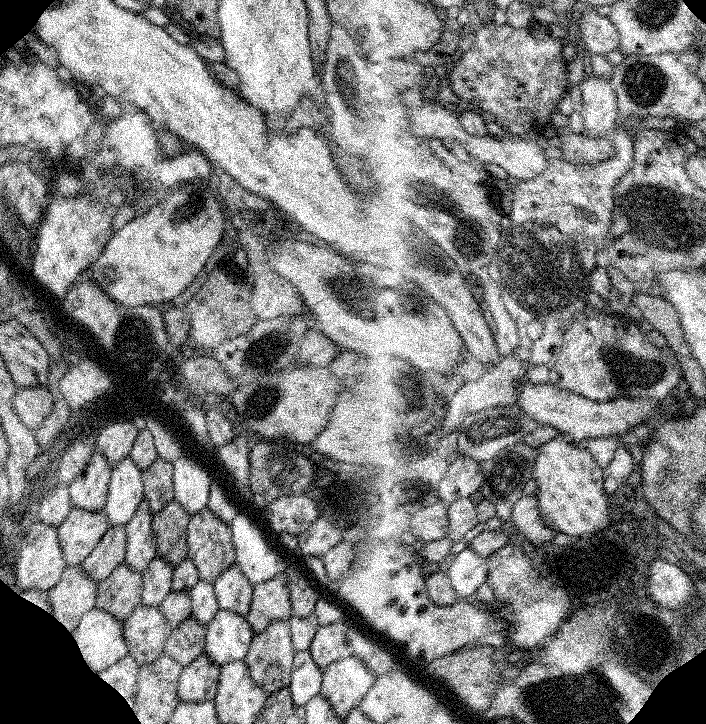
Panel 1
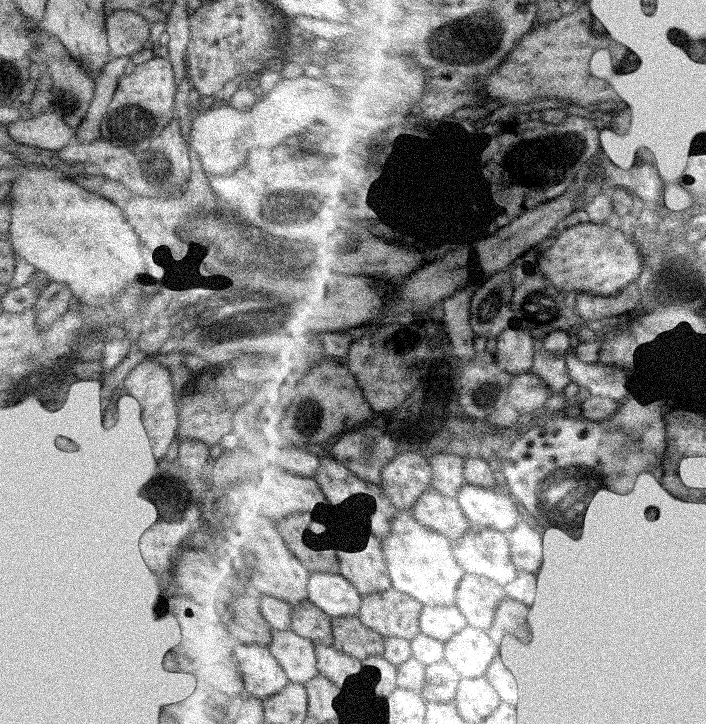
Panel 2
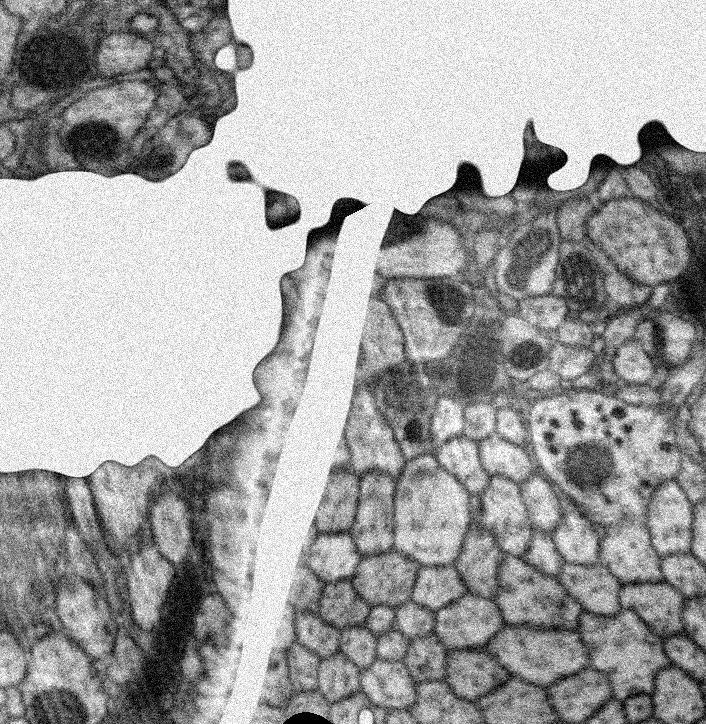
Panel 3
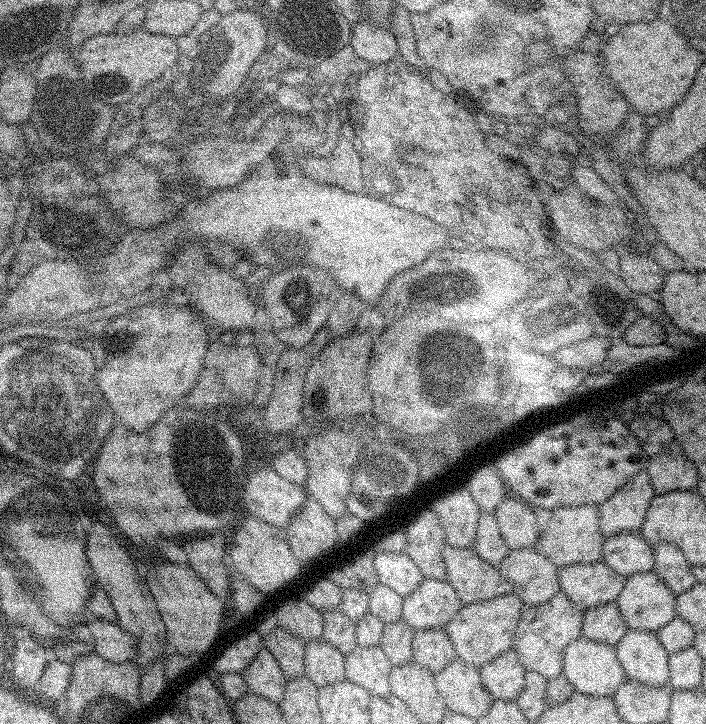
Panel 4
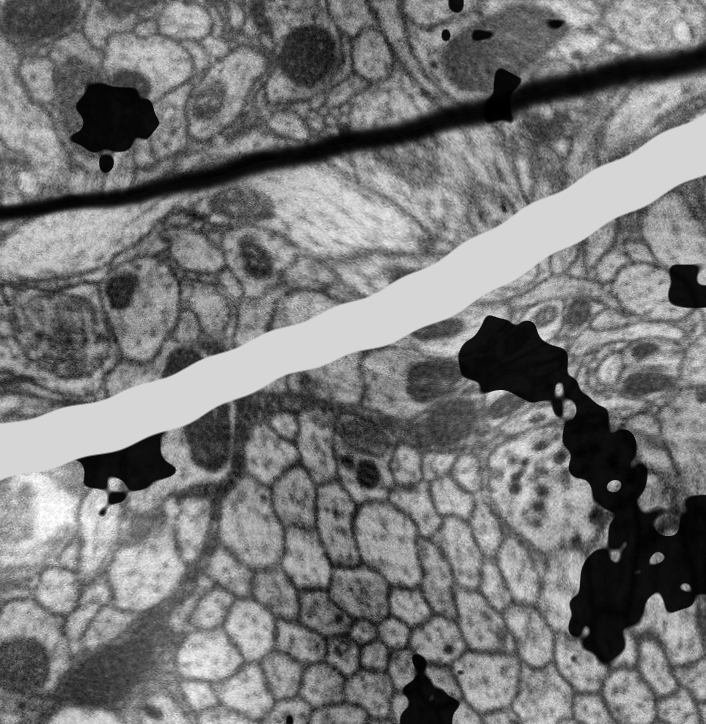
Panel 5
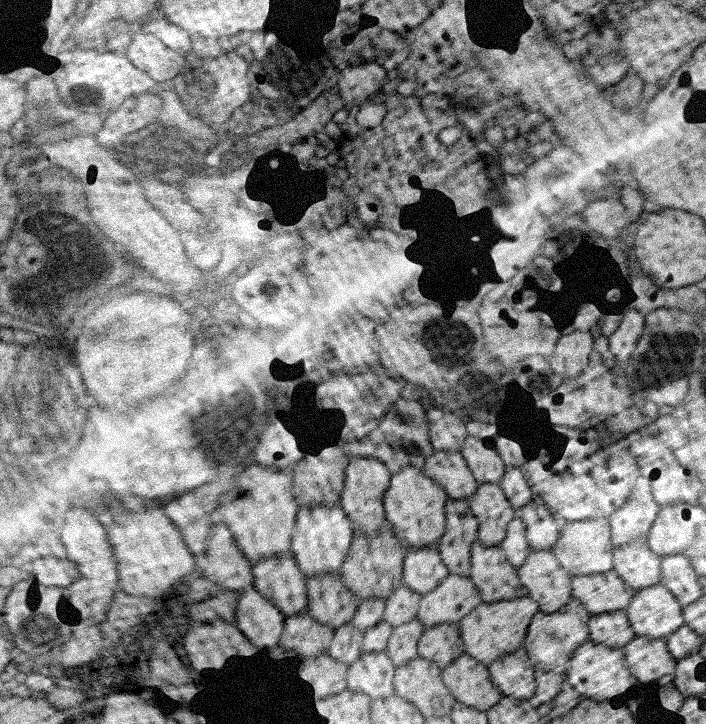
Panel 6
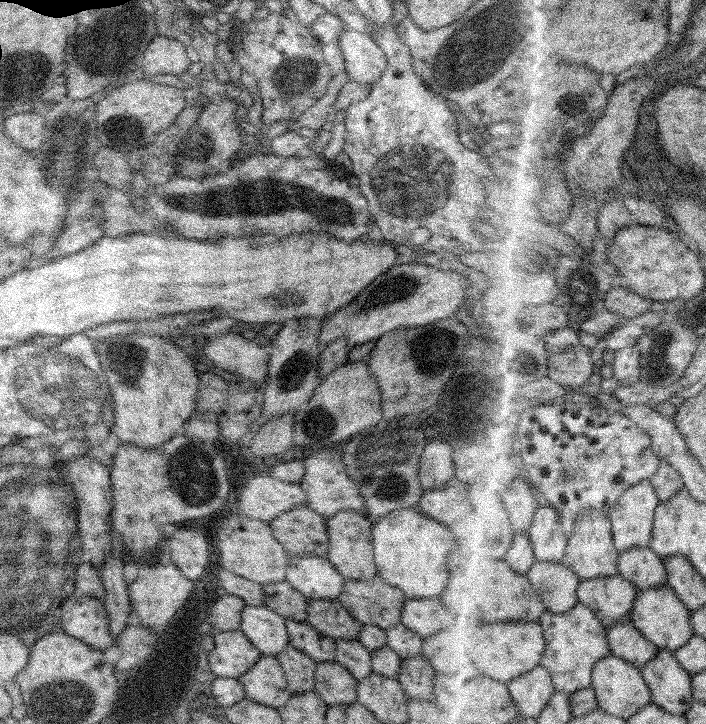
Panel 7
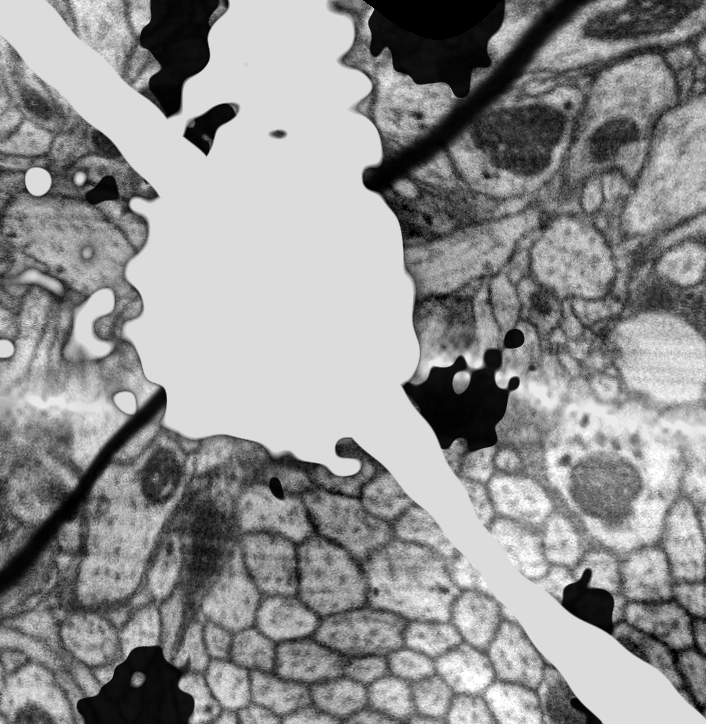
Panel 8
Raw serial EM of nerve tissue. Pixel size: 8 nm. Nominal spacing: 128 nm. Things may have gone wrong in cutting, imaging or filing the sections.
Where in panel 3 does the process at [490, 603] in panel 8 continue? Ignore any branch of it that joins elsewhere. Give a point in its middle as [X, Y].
[480, 561]

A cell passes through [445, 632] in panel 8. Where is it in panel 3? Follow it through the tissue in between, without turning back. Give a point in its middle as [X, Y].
[438, 588]

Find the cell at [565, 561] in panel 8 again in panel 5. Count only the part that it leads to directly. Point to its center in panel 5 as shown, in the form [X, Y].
[488, 532]

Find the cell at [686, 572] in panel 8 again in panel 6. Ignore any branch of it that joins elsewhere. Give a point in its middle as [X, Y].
[632, 525]

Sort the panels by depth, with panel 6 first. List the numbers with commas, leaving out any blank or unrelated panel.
6, 4, 5, 7, 3, 1, 2, 8

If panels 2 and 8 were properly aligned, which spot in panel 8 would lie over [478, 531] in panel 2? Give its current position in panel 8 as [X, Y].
[504, 517]

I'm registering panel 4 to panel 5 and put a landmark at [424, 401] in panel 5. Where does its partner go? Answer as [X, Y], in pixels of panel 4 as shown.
[442, 404]

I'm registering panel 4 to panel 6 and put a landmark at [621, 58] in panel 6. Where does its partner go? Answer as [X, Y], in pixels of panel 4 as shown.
[622, 80]

